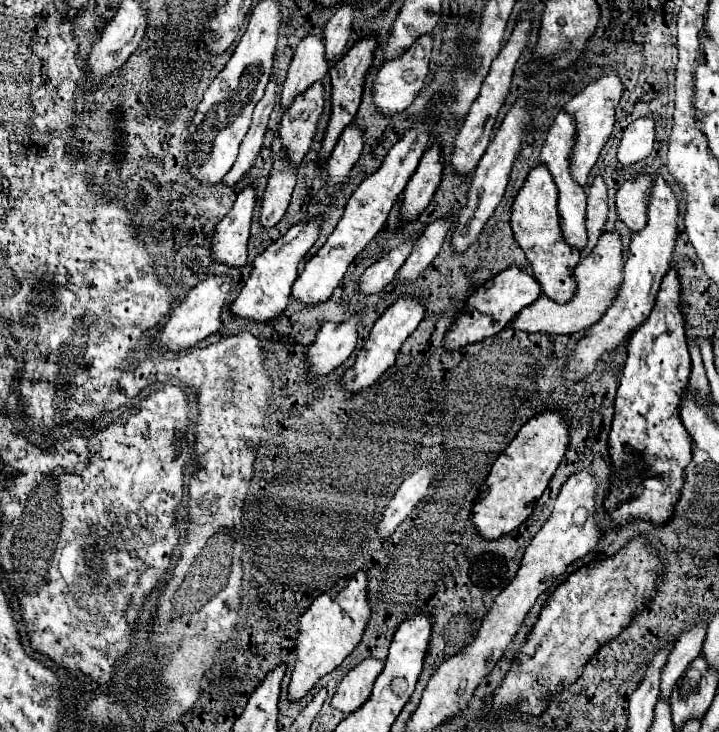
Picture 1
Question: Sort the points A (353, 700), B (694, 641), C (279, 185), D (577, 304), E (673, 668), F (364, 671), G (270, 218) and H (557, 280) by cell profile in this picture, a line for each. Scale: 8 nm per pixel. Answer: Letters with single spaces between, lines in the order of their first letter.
A F
B E
C G
D
H

